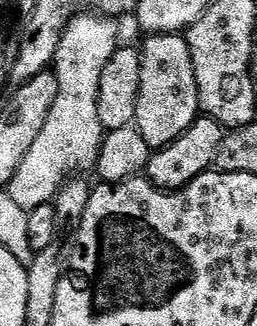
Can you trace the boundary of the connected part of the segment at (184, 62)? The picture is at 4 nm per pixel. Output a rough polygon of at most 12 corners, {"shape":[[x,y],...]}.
{"shape":[[181,34],[140,47],[135,127],[150,151],[179,140],[201,105]]}

